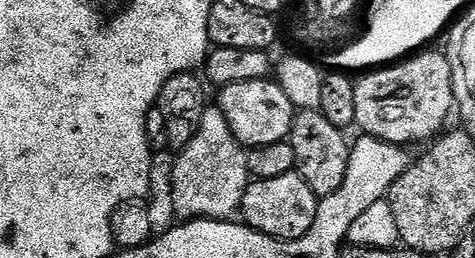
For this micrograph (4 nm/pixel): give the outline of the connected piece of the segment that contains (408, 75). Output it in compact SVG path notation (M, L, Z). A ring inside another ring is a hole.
M422 50L404 61L370 70L356 80L356 126L362 127L360 130L364 134L402 145L414 145L442 134L446 126L444 123L449 115L451 119L455 107L451 65L448 55L440 50L429 50Z

